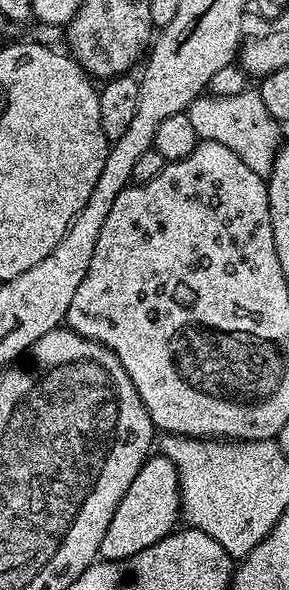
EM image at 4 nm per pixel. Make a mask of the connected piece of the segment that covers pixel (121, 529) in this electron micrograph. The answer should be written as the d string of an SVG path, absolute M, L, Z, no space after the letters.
M163 456L149 457L138 476L126 488L126 496L118 504L110 524L106 528L106 536L102 536L99 557L110 562L119 562L121 558L129 558L142 548L150 548L158 540L177 529L180 512L180 476L176 471L173 459Z

